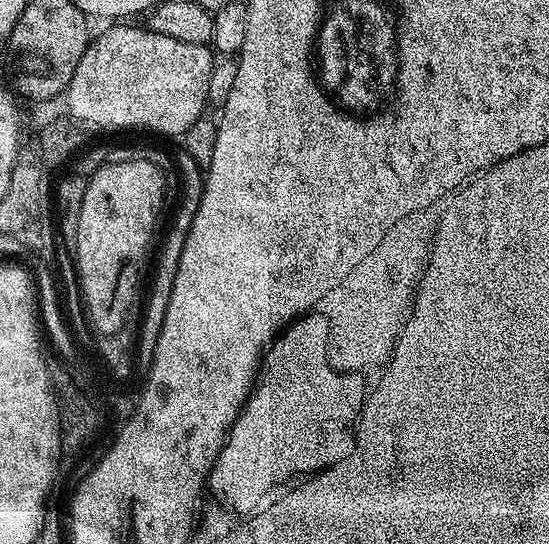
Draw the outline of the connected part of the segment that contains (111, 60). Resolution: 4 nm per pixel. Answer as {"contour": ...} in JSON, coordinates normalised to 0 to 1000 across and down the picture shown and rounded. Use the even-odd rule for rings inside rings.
{"contour":[[[211,44],[206,55],[197,55],[182,72],[169,75],[148,105],[142,118],[142,134],[131,158],[129,188],[131,202],[138,204],[144,215],[166,219],[169,224],[184,224],[191,228],[224,228],[246,224],[259,230],[264,239],[270,232],[281,235],[277,246],[291,250],[293,246],[321,246],[332,250],[339,243],[339,235],[346,235],[346,228],[353,228],[353,221],[361,221],[373,208],[379,193],[379,156],[383,154],[383,132],[388,129],[388,94],[379,85],[362,85],[361,81],[339,81],[332,74],[310,74],[310,66],[295,66],[288,59],[281,59],[273,51],[262,55],[255,48],[233,48],[240,44]]]}

